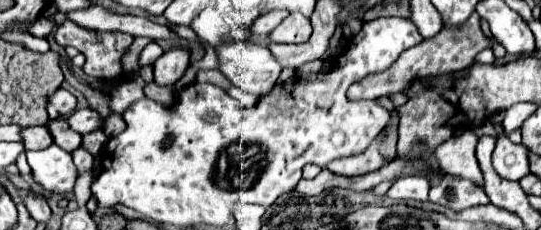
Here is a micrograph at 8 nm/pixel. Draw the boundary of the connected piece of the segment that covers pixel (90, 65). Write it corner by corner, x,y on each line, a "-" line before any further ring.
65,20
63,24
57,26
57,30
53,32
55,42
59,46
73,46
77,48
83,56
85,56
85,64
83,64
83,72
87,76
99,78
99,80
107,80
107,82
115,82
125,78
123,74
123,66
121,66
121,58
127,52
127,48
133,42
133,36
123,34
123,32
93,32
93,30
83,30
77,24

